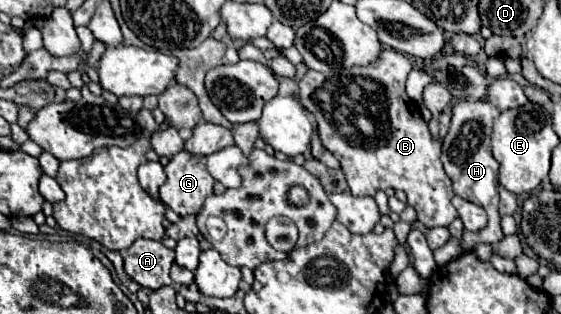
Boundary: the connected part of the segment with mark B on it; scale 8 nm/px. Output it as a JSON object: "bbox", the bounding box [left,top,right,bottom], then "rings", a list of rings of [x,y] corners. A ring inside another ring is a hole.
{"bbox":[298,47,458,229],"rings":[[[384,47],[376,61],[362,67],[348,67],[332,73],[308,71],[298,81],[300,101],[316,119],[316,127],[320,139],[324,141],[324,147],[340,161],[352,195],[374,197],[376,191],[402,189],[408,195],[408,205],[416,209],[418,221],[422,221],[428,229],[448,227],[458,217],[458,211],[450,203],[454,197],[452,181],[448,181],[448,175],[442,169],[442,161],[440,161],[442,143],[432,141],[428,125],[418,113],[416,101],[412,101],[404,91],[410,69],[412,63],[406,55],[402,55],[396,49]]]}

